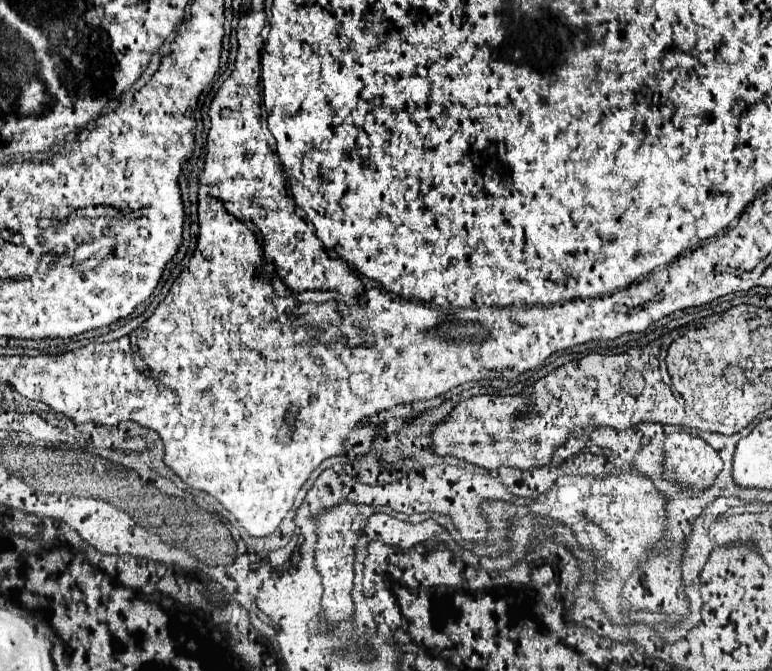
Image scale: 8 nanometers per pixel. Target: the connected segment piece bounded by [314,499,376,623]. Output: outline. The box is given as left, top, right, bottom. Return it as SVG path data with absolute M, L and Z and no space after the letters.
M344 499L342 503L338 503L338 507L334 505L326 511L322 511L314 519L316 535L318 535L316 549L314 549L314 565L316 565L318 573L322 575L322 585L324 585L322 609L326 611L328 623L338 623L338 621L344 621L344 619L352 617L352 611L354 611L354 603L350 599L352 579L354 579L354 569L352 569L354 543L352 543L352 535L360 533L364 529L366 517L370 513L376 513L374 505L356 505L348 499Z

